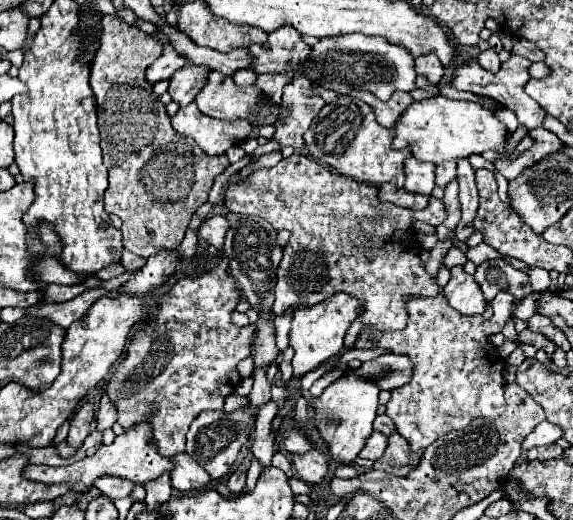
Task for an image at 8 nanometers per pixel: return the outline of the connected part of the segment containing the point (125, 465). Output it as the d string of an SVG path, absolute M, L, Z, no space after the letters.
M148 422L136 424L130 430L126 430L122 436L116 436L116 440L110 446L100 446L100 450L94 456L88 456L80 462L74 462L70 466L34 466L28 464L22 470L22 478L42 482L42 484L58 484L58 482L82 482L84 486L92 486L98 478L102 476L116 476L116 478L126 478L138 484L144 484L148 480L158 478L162 472L172 470L172 460L164 458L156 452L156 446L152 444L152 428Z

